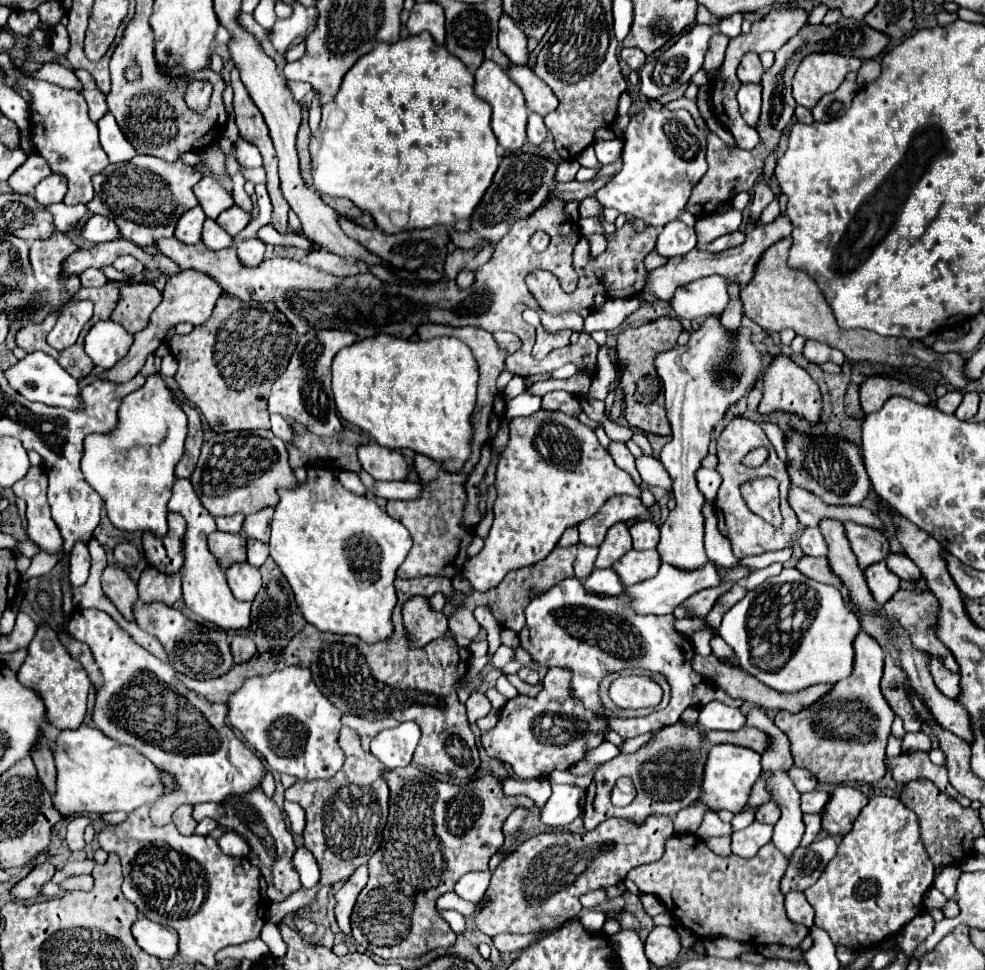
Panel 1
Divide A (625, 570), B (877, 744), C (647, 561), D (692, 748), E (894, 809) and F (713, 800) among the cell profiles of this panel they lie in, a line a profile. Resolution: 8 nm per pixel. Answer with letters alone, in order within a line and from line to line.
A C
B
D
E
F

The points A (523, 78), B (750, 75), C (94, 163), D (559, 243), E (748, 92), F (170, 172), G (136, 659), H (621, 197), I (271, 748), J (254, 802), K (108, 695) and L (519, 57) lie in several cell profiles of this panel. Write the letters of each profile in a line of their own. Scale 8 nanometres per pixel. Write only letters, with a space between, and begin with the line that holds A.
A
B
C
D
E
F
G K
H
I
J
L

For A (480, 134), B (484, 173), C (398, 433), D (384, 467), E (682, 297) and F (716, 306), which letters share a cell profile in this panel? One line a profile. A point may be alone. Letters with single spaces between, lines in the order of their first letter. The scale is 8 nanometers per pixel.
A B
C
D
E F

